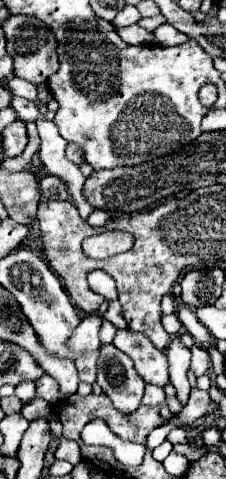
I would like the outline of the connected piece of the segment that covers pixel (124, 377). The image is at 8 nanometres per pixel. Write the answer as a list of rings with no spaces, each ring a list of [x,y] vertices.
[[[111,343],[99,349],[97,383],[121,413],[133,413],[133,409],[141,405],[145,381],[137,375],[133,361]]]

